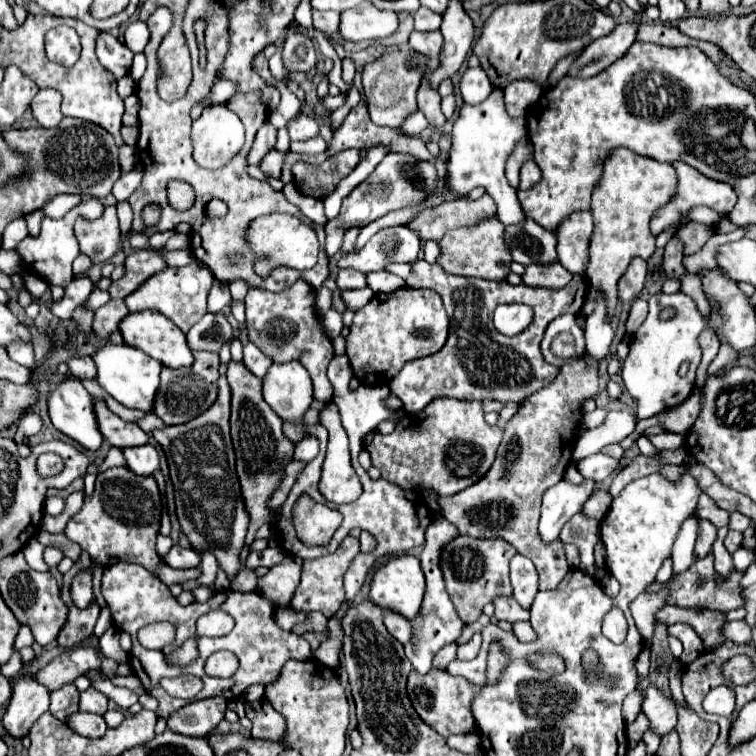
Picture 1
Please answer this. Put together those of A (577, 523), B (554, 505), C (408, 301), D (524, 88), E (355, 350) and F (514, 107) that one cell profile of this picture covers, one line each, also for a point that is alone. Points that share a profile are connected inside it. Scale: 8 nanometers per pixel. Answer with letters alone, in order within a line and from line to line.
A
B
C E
D F

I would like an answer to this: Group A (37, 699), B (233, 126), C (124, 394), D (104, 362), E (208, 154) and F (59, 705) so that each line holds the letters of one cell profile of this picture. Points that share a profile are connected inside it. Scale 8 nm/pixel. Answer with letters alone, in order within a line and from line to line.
A
B E
C D
F

